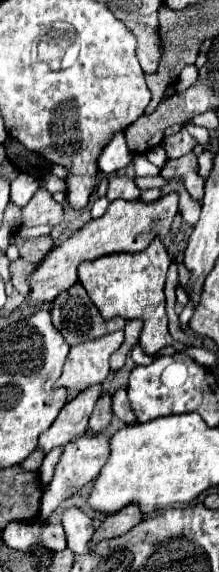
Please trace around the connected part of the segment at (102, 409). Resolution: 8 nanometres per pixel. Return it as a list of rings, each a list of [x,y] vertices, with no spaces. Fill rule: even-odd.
[[[104,393],[104,395],[100,397],[100,401],[96,403],[96,409],[94,409],[92,417],[90,417],[88,427],[90,427],[90,431],[100,433],[102,429],[108,427],[110,419],[112,419],[112,397],[110,397],[108,393]]]

